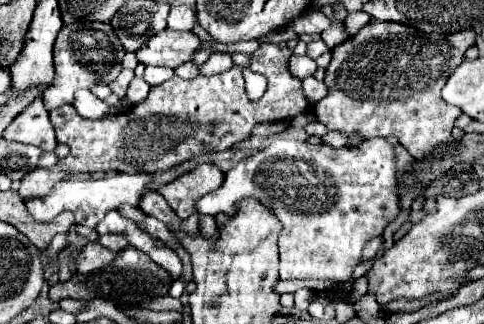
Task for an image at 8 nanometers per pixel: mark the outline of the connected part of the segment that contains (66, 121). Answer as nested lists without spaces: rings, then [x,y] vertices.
[[[263,44],[251,58],[251,70],[267,78],[265,94],[253,102],[247,98],[245,80],[239,66],[215,76],[197,76],[195,80],[183,80],[173,76],[171,80],[151,86],[147,98],[131,110],[121,114],[109,114],[99,120],[87,120],[77,114],[73,106],[63,106],[51,112],[51,124],[55,126],[57,142],[71,148],[69,156],[59,160],[51,168],[41,168],[25,174],[21,180],[19,196],[23,200],[45,196],[53,186],[65,178],[65,174],[93,174],[93,172],[165,172],[199,154],[221,152],[251,136],[251,128],[259,122],[283,122],[309,110],[309,102],[303,94],[301,80],[289,72],[289,48],[275,44]]]

